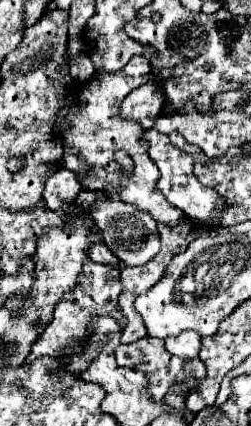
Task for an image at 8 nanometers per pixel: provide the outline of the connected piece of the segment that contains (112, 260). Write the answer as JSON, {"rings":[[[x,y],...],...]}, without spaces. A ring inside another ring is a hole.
{"rings":[[[93,235],[93,247],[89,247],[89,259],[95,263],[109,263],[109,265],[119,265],[119,259],[105,247],[103,239]]]}

